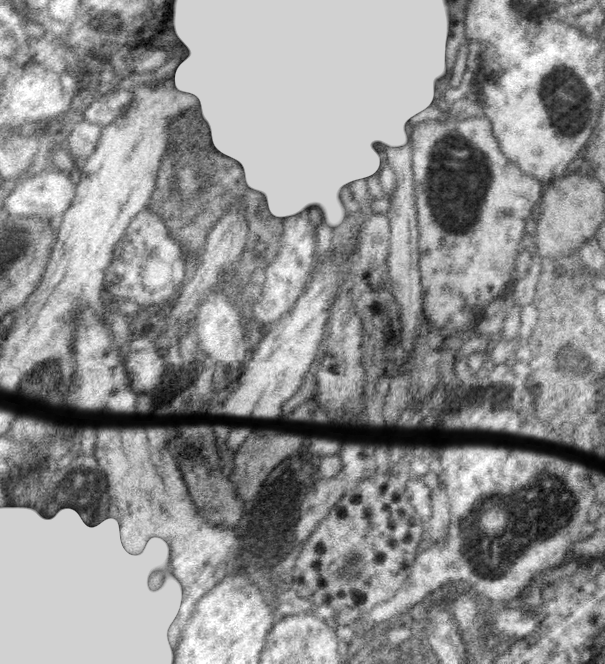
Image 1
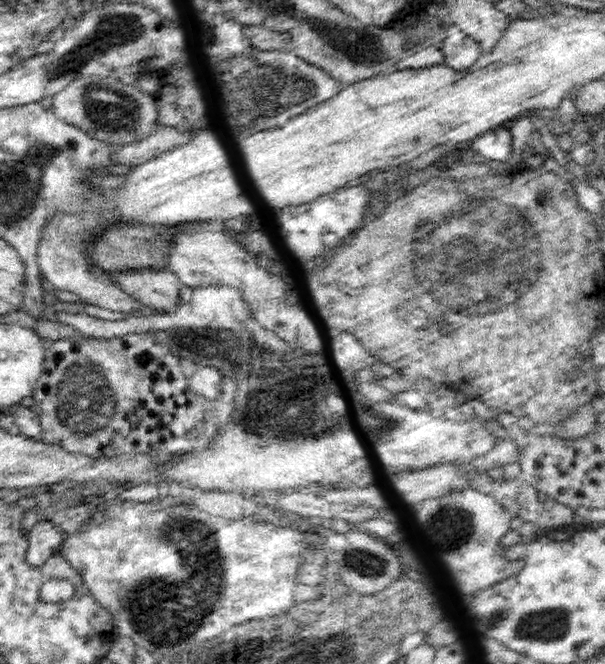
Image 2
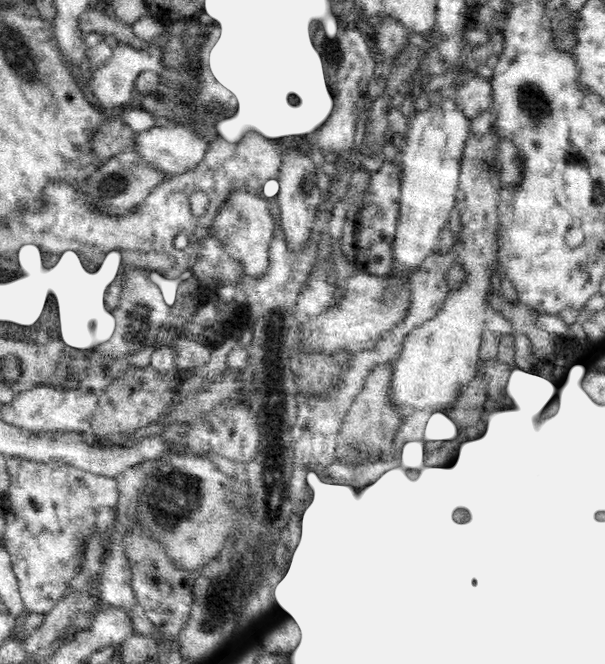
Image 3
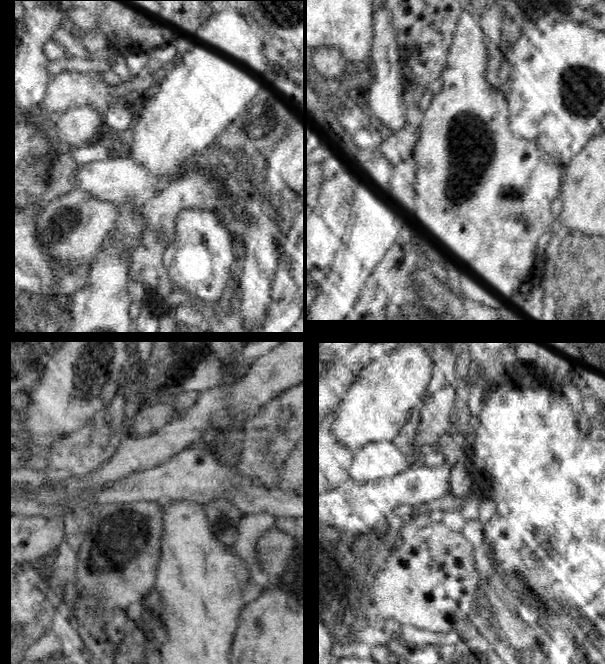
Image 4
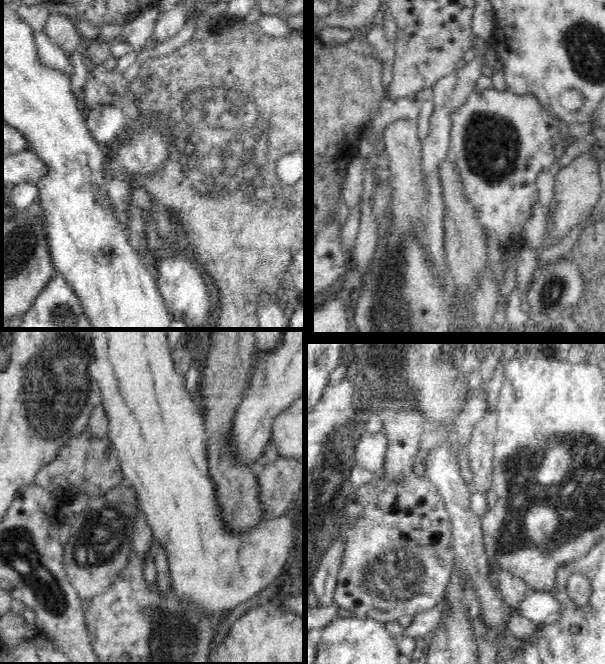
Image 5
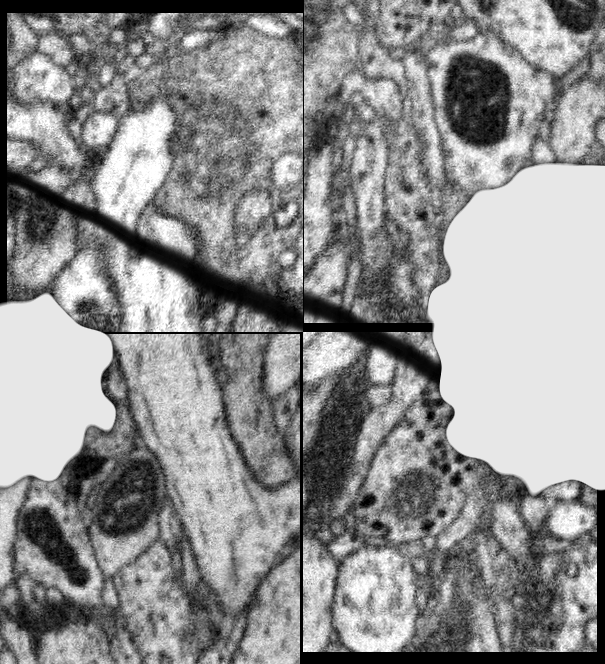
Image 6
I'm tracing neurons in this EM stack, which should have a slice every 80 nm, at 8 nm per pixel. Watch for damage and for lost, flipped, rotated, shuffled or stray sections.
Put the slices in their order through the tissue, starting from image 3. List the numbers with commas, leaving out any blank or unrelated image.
3, 4, 1, 6, 5, 2

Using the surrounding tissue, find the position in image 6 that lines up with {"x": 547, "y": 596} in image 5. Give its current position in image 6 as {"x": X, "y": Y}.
{"x": 565, "y": 506}

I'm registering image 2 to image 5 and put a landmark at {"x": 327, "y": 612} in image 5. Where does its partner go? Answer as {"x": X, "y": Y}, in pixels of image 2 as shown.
{"x": 47, "y": 337}

